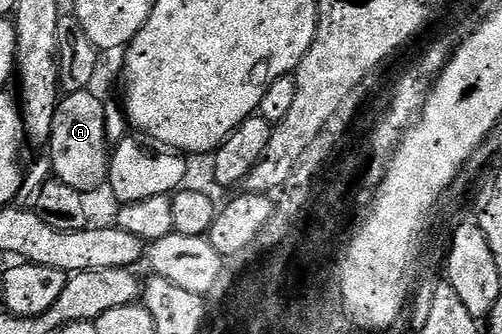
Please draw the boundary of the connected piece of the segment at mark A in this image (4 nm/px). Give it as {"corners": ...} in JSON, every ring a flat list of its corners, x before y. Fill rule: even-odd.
{"corners":[[88,89,64,93,56,102,54,127,46,146,48,161,52,164,51,176,85,195,91,195,95,189,103,190,108,180,110,146,106,139,104,107,105,102,99,101]]}

